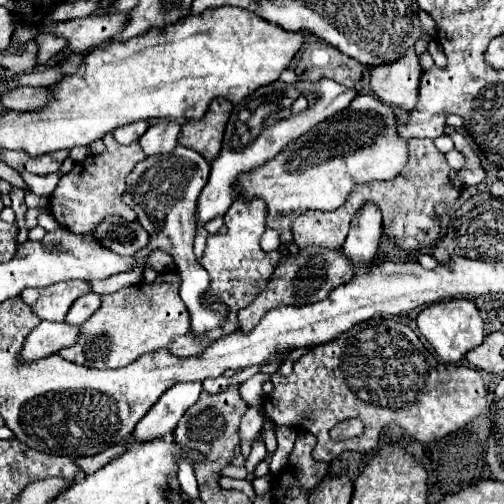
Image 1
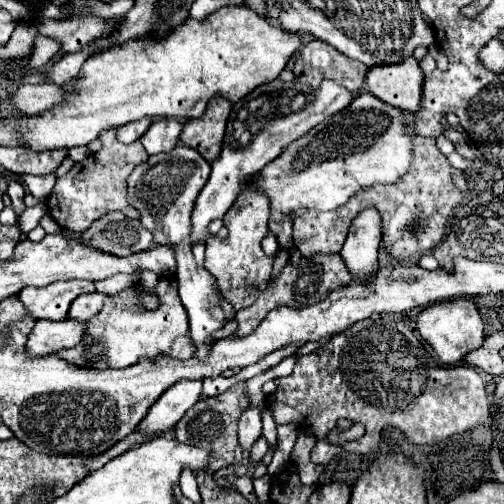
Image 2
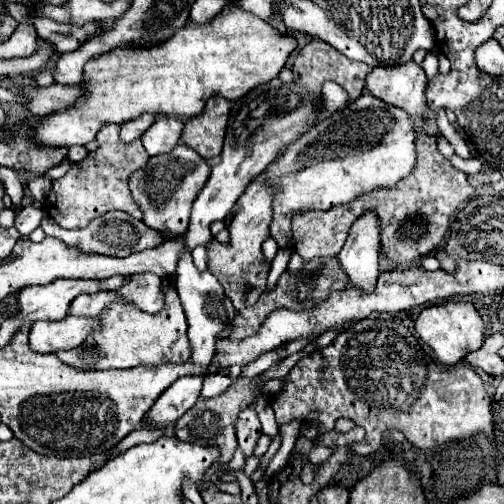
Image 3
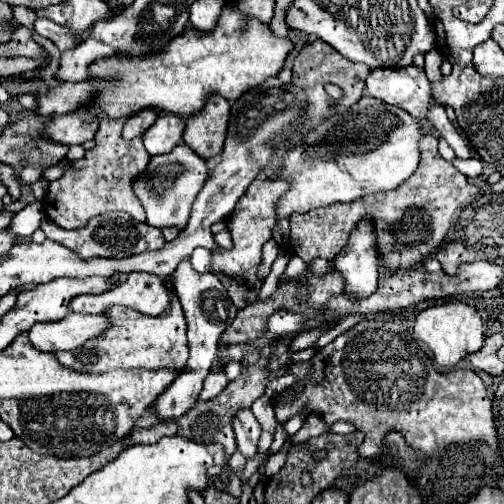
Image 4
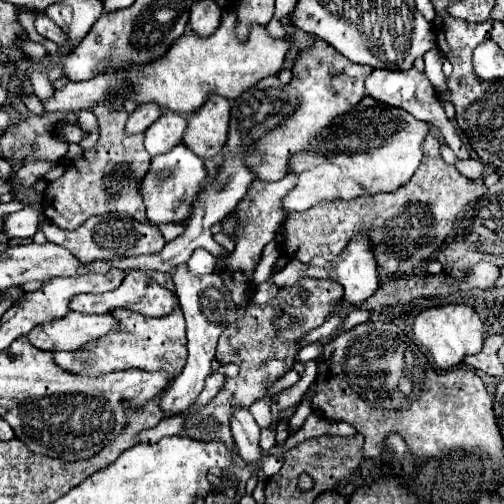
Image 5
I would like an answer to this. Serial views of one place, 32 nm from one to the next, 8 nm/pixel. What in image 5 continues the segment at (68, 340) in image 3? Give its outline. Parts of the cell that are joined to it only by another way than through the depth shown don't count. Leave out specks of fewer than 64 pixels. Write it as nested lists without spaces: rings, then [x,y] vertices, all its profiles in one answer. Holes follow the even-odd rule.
[[[68,312],[64,318],[38,324],[28,336],[32,336],[32,346],[40,350],[78,350],[90,340],[108,336],[110,332],[122,330],[122,324],[112,316],[88,316],[80,312]]]

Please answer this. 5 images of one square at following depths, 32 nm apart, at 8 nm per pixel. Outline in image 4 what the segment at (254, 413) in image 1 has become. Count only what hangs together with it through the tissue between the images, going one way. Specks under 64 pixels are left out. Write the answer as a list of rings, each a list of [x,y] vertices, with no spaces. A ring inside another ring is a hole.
[[[250,408],[236,412],[236,416],[232,420],[232,426],[234,426],[234,436],[236,436],[238,450],[244,454],[246,460],[256,458],[258,456],[260,424],[256,422],[254,414],[250,412]]]

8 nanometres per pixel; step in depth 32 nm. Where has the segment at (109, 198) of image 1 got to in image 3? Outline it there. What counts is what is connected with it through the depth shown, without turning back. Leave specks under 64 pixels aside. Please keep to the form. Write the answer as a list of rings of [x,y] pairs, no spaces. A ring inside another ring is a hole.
[[[104,124],[96,136],[98,148],[94,152],[88,152],[84,160],[74,162],[62,178],[52,182],[52,190],[46,196],[44,206],[48,216],[62,228],[70,228],[70,230],[86,228],[90,220],[102,216],[108,210],[124,210],[136,220],[144,218],[140,206],[132,198],[128,180],[136,170],[146,166],[150,156],[142,146],[140,138],[132,142],[122,142],[118,134],[120,134],[120,124]]]

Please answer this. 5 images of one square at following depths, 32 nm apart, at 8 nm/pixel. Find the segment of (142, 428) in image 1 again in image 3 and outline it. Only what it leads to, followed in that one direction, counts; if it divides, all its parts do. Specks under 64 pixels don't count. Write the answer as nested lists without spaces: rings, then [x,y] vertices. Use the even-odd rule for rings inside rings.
[[[204,374],[182,376],[164,394],[160,394],[160,400],[156,400],[148,412],[154,422],[152,426],[172,426],[186,410],[190,410],[200,396],[202,380]]]

